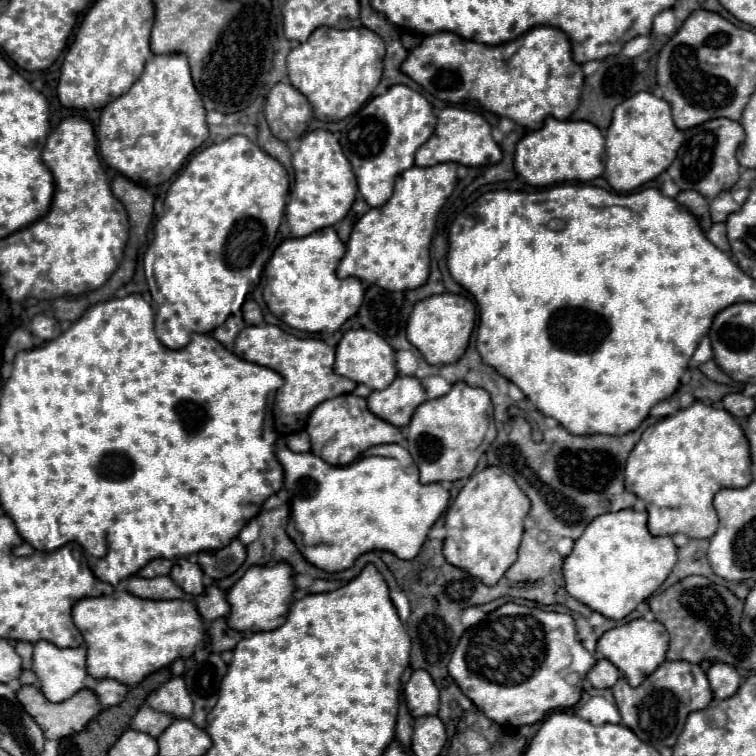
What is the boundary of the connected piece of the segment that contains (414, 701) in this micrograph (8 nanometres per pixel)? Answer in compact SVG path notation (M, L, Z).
M418 669L412 673L410 681L404 685L404 697L408 711L414 719L424 715L436 715L438 713L438 689L432 681L432 677Z

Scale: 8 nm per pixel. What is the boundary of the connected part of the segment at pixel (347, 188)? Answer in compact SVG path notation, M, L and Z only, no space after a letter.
M310 131L306 133L292 157L295 181L290 191L290 200L286 205L286 221L290 225L292 237L304 237L318 229L332 227L342 221L354 199L356 199L356 177L352 165L342 153L340 143L330 131Z

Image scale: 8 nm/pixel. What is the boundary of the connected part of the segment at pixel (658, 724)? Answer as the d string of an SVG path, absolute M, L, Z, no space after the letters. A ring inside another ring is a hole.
M664 661L640 687L630 687L624 677L616 681L612 687L616 705L622 715L622 723L630 727L644 743L662 749L672 747L684 729L686 717L692 711L708 707L712 701L712 689L708 685L706 673L692 663L686 661Z

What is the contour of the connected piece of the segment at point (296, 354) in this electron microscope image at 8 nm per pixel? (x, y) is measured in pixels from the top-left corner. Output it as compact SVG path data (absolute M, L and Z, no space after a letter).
M276 325L244 327L236 337L234 353L244 361L254 361L258 365L270 367L284 377L284 385L278 389L274 399L274 423L278 435L282 437L302 431L306 427L308 415L324 399L334 399L336 395L352 393L356 389L356 383L334 373L334 349L330 345L314 337L298 339L284 333Z

